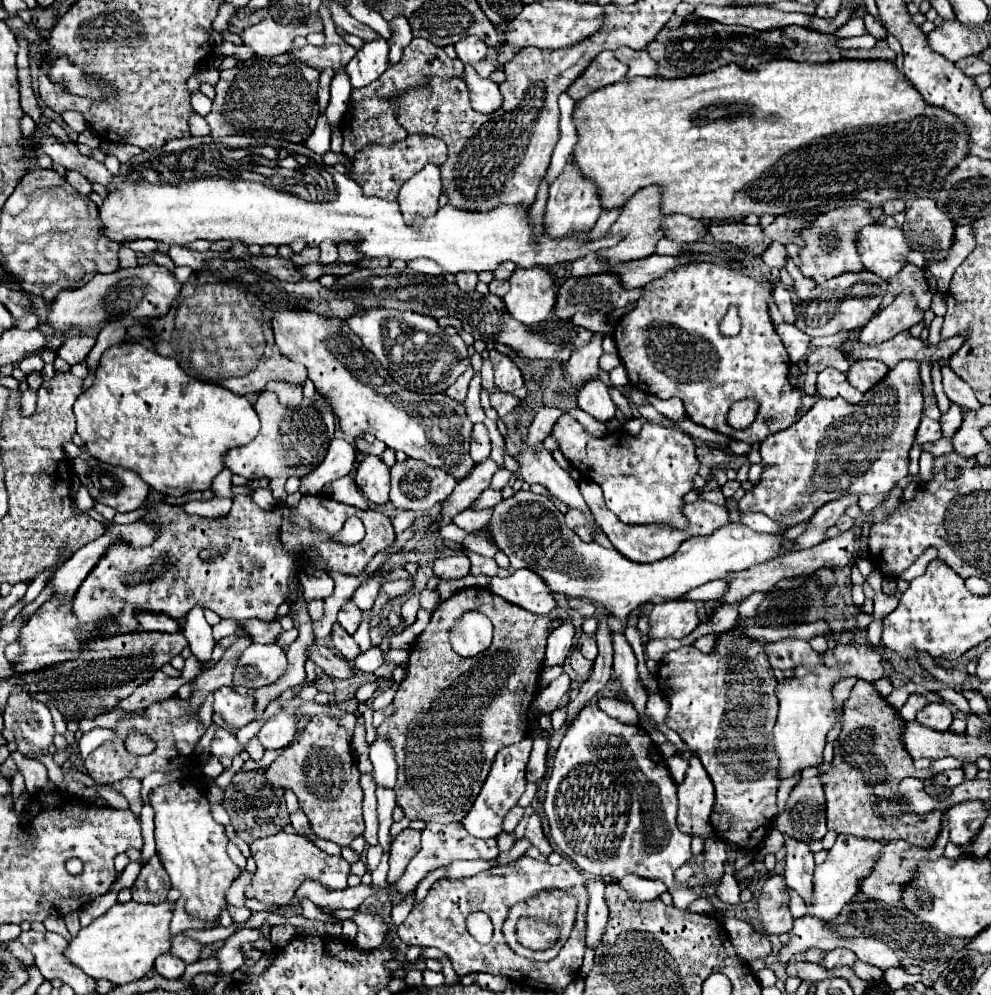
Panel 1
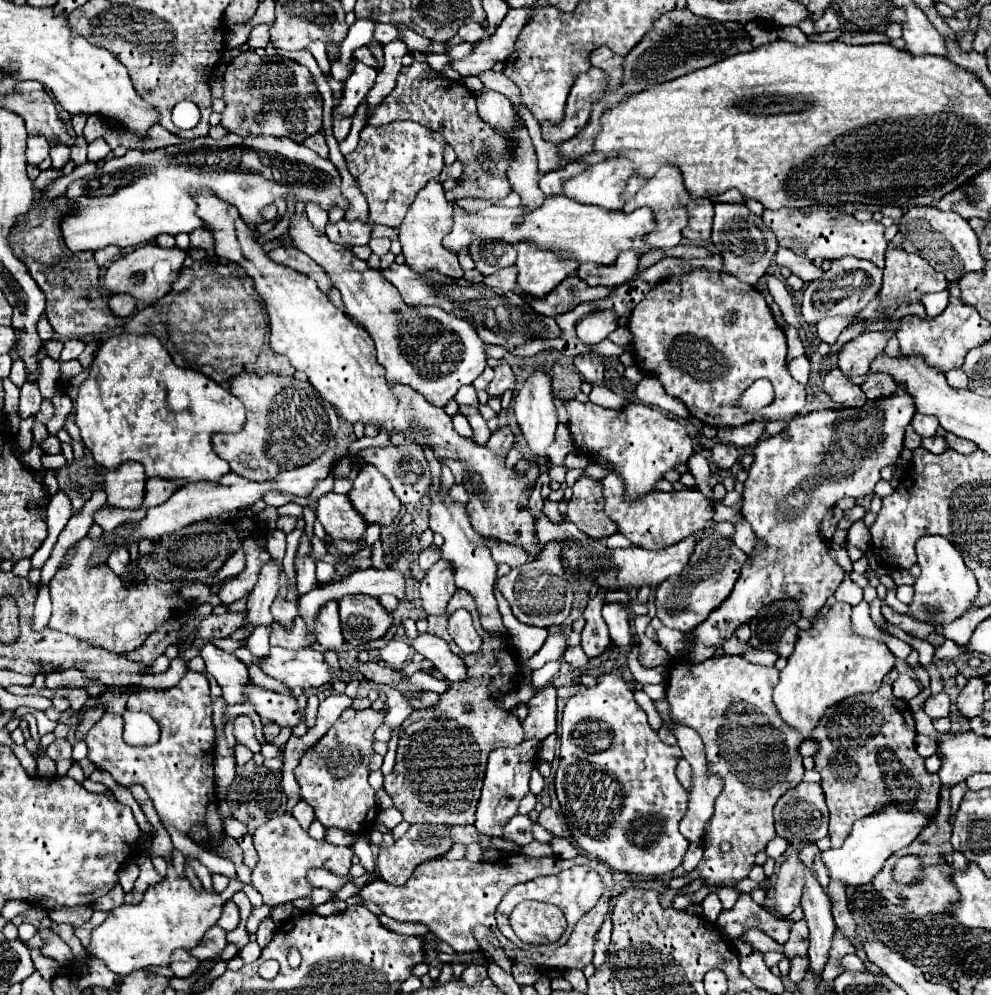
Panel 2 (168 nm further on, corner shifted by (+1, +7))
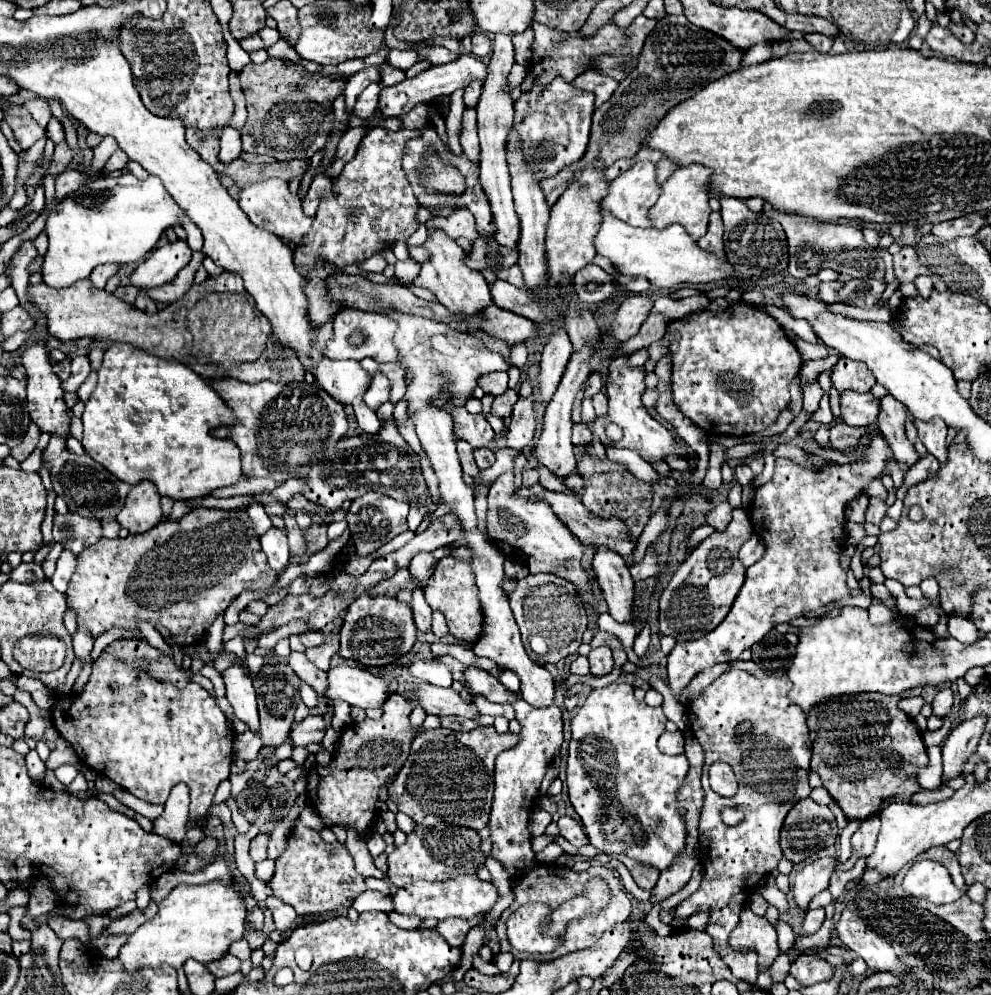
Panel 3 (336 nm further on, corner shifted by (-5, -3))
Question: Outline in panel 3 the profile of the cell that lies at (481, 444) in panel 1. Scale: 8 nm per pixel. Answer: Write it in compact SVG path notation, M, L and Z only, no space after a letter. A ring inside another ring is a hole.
M459 406L459 410L453 410L453 418L455 418L455 434L467 440L473 448L485 448L495 438L493 428L489 426L483 414L471 414L467 412L467 408Z

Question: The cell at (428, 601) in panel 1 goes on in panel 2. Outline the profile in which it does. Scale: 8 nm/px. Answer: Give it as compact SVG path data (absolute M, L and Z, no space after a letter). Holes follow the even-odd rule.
M447 560L435 562L421 580L421 600L427 614L445 614L453 592L457 592L453 566Z

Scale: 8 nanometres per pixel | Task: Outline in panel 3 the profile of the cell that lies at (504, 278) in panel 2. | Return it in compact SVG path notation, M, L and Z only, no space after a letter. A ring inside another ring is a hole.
M511 266L511 270L501 270L497 274L497 278L505 280L505 282L509 282L513 286L523 286L523 274L521 274L519 266Z

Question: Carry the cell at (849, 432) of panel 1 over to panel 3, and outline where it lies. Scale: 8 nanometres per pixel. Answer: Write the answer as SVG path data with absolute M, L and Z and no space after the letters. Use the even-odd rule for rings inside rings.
M873 434L869 446L851 464L837 464L831 460L825 460L821 468L801 468L795 464L791 458L775 458L775 474L773 478L759 486L755 490L755 500L751 508L751 524L757 536L763 538L765 542L765 554L759 562L747 568L747 578L743 588L739 590L727 618L711 630L711 634L705 634L699 640L691 642L677 642L673 652L669 654L667 660L667 676L671 680L671 694L679 696L691 678L699 674L705 668L711 668L719 662L729 662L737 660L739 654L747 648L751 648L755 642L759 642L775 624L781 622L791 622L797 616L803 616L807 612L819 610L835 600L851 596L851 590L845 580L845 570L841 568L841 546L843 546L843 524L845 524L845 504L851 502L853 498L865 494L867 486L883 474L891 458L891 448L889 442L881 434Z

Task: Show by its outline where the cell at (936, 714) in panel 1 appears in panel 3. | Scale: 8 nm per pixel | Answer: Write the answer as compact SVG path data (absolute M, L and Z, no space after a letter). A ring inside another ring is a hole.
M943 688L935 694L933 698L933 714L937 718L945 718L949 712L951 712L951 706L953 706L953 692L949 688Z

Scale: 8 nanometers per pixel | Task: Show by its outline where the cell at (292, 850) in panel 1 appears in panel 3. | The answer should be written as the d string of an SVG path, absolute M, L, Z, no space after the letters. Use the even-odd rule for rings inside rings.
M299 820L287 838L287 848L275 860L275 874L269 882L273 896L293 906L299 916L323 914L335 906L351 906L351 902L365 892L365 878L355 872L353 858L343 844L327 844L319 832L303 826Z

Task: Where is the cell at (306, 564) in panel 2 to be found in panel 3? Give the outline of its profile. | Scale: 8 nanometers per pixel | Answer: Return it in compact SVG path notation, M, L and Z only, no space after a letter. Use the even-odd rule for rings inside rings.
M289 512L283 516L285 520L285 526L287 526L287 536L289 536L289 550L293 556L301 556L305 552L305 538L303 538L303 532L301 528L297 526L295 518L289 516Z

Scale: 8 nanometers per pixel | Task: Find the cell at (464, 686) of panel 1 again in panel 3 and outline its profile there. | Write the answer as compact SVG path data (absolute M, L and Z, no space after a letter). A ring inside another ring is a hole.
M477 726L469 732L453 732L445 728L435 730L421 730L415 740L411 742L411 750L407 762L399 770L395 782L389 786L389 800L393 800L399 812L411 816L419 826L437 826L439 822L455 824L471 830L481 830L487 826L491 802L493 802L493 764L497 754L503 750L515 748L519 742L519 734L505 732L499 734L493 726Z

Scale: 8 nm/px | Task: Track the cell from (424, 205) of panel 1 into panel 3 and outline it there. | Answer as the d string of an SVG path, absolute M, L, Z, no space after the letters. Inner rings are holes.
M435 228L427 240L423 242L423 248L429 252L429 258L425 262L421 262L421 272L415 278L415 286L427 288L437 296L437 302L441 302L447 310L451 312L463 312L467 316L481 312L483 308L487 308L489 304L493 304L491 294L489 294L489 286L483 278L481 272L471 270L465 264L467 254L463 252L463 248L445 234L443 228Z

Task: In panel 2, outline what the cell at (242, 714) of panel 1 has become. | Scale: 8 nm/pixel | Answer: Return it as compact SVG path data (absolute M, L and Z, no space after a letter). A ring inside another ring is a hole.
M249 684L245 690L245 702L251 702L261 718L277 722L281 728L295 728L303 720L299 714L299 704L293 696L269 692L253 684Z

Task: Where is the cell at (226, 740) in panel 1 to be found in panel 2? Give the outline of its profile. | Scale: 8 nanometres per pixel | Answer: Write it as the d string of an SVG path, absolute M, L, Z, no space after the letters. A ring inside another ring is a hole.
M239 716L235 720L235 730L233 732L235 732L235 740L245 744L251 752L259 752L261 750L261 744L259 744L259 740L255 736L255 726L253 726L249 716Z

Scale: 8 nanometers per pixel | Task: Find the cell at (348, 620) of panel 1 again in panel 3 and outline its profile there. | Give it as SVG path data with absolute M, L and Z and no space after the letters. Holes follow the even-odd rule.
M359 596L345 612L341 626L341 648L339 654L343 658L355 660L363 666L385 666L401 658L415 644L417 628L411 622L411 606L399 602L395 598L385 596Z

